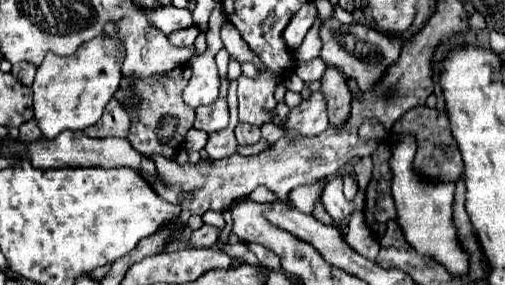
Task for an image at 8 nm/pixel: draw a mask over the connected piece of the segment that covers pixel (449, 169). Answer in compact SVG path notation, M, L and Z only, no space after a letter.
M418 105L418 107L410 109L402 117L402 127L400 127L400 119L394 123L392 133L394 135L400 135L400 133L412 133L412 135L416 135L416 139L418 139L418 153L416 153L414 163L416 163L416 169L422 175L426 175L426 177L430 177L434 181L456 181L462 175L464 163L462 163L460 151L456 147L456 141L454 141L452 133L450 133L448 117L446 117L444 111Z

